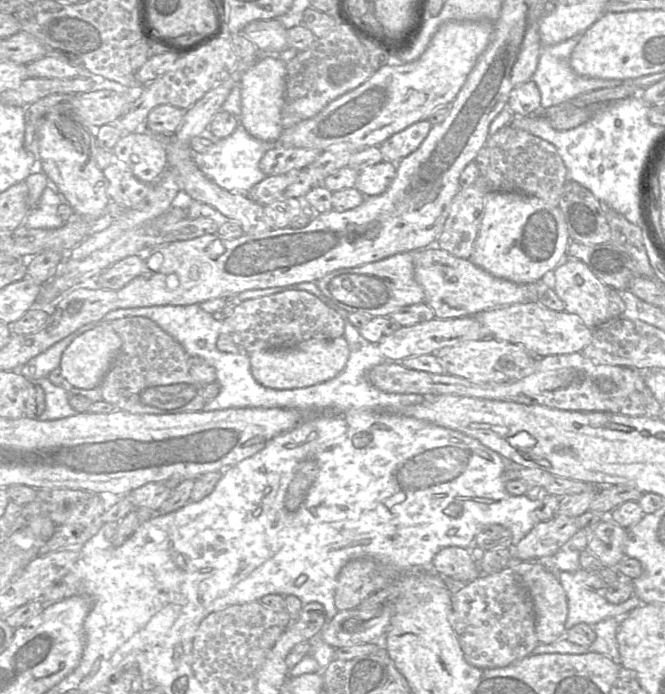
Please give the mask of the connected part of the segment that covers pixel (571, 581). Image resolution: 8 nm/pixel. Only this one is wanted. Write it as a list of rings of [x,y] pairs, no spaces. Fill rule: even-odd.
[[[558,572],[561,583],[568,600],[568,615],[565,630],[577,624],[590,626],[607,618],[621,618],[639,607],[642,601],[634,594],[620,604],[609,603],[602,595],[582,582],[579,582],[574,573]]]

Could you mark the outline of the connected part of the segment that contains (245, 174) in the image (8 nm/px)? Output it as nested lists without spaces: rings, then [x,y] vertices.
[[[240,124],[231,135],[223,139],[216,139],[208,127],[199,136],[215,143],[208,153],[198,153],[191,149],[191,157],[205,176],[221,188],[235,194],[247,194],[255,184],[266,177],[259,167],[259,162],[264,153],[274,144],[251,136]]]

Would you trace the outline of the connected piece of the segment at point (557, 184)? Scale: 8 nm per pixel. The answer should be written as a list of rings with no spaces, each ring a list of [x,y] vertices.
[[[509,124],[489,136],[486,146],[490,157],[486,173],[489,191],[520,192],[558,206],[567,171],[554,145]]]

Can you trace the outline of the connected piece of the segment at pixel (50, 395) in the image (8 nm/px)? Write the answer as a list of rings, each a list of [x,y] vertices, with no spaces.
[[[48,377],[30,380],[40,385],[45,392],[45,410],[38,418],[41,421],[62,419],[77,414],[69,403],[70,393],[63,386],[56,386]]]

